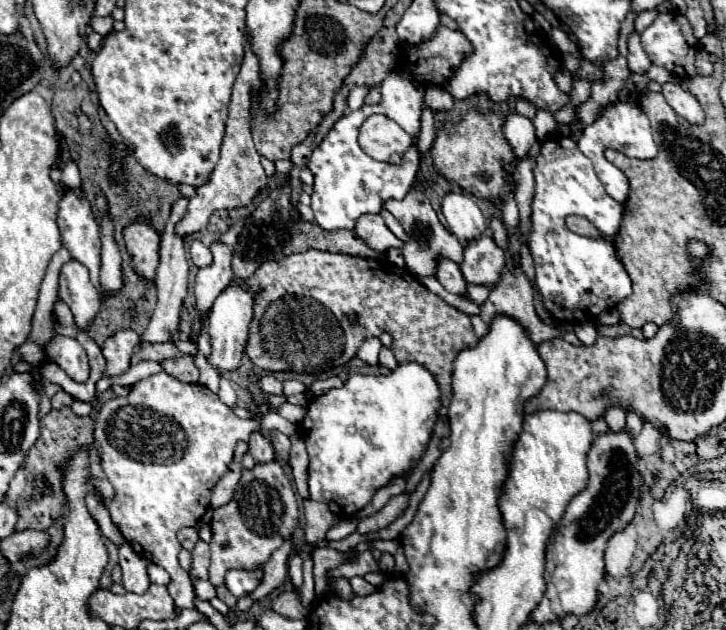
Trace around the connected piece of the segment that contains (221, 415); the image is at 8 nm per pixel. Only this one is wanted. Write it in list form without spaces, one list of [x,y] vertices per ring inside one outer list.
[[[157,373],[157,375],[151,375],[139,383],[133,385],[131,393],[127,397],[113,397],[111,401],[107,401],[99,415],[97,415],[97,421],[95,421],[95,443],[97,443],[97,449],[99,449],[99,455],[101,455],[101,467],[107,475],[107,479],[111,481],[113,489],[115,489],[115,501],[111,503],[111,519],[113,523],[119,527],[121,535],[127,539],[127,543],[141,555],[145,557],[147,561],[163,567],[169,575],[171,575],[171,581],[167,585],[169,589],[169,595],[173,597],[175,605],[177,607],[195,607],[193,605],[193,585],[191,585],[191,579],[189,579],[189,573],[181,569],[179,565],[179,551],[181,551],[181,543],[177,543],[177,531],[181,527],[189,527],[189,525],[195,525],[203,513],[207,511],[209,507],[209,499],[211,499],[211,489],[215,487],[215,483],[221,479],[221,475],[227,471],[227,465],[231,463],[233,459],[233,451],[235,451],[235,445],[237,441],[247,441],[247,427],[237,427],[237,419],[231,419],[231,409],[213,393],[209,391],[207,387],[199,385],[199,383],[181,383],[177,379],[173,379],[171,375],[167,373]]]

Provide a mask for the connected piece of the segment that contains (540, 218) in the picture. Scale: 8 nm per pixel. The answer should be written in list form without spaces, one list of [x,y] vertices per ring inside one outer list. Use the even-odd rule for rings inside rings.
[[[569,139],[569,149],[561,147],[559,141],[545,141],[537,155],[533,175],[535,193],[527,245],[535,263],[535,285],[541,293],[541,303],[559,323],[577,325],[593,321],[631,293],[631,279],[615,257],[613,245],[613,235],[623,217],[623,205],[607,195],[593,171],[593,163],[579,151],[573,139]],[[569,215],[589,219],[605,233],[605,241],[595,241],[569,231],[565,225],[565,217]]]

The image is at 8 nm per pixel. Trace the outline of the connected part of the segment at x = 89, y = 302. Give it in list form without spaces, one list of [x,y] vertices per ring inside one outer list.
[[[69,259],[61,267],[59,297],[69,305],[79,329],[87,329],[101,309],[101,299],[89,281],[89,273],[75,259]]]

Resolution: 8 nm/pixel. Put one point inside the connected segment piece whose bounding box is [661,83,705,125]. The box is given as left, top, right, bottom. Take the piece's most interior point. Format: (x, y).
(684, 103)

